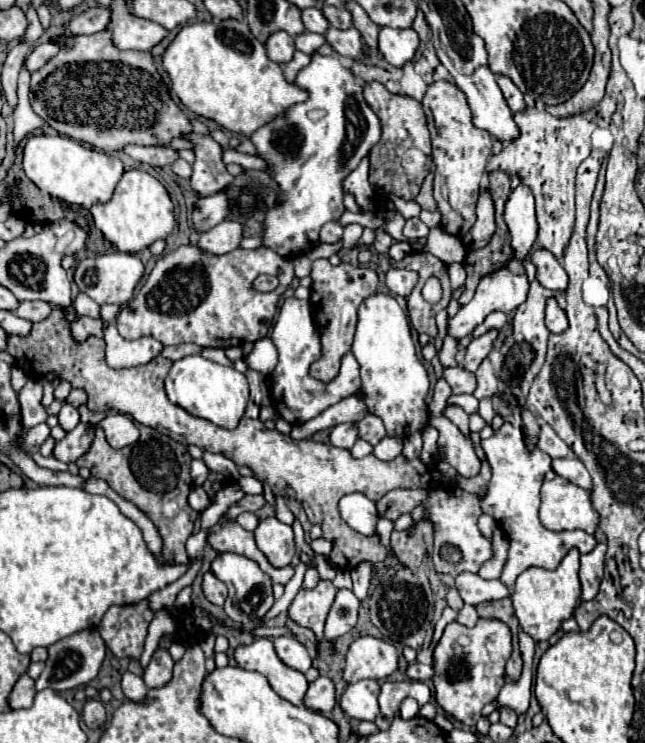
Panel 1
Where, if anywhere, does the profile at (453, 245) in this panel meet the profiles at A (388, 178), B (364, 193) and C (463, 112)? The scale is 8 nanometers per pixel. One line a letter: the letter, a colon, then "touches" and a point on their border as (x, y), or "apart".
A: apart
B: apart
C: touches (449, 232)

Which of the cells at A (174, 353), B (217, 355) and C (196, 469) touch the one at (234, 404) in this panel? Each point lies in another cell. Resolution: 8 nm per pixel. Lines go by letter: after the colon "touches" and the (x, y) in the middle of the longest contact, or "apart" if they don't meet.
A: touches (180, 358)
B: touches (215, 361)
C: apart

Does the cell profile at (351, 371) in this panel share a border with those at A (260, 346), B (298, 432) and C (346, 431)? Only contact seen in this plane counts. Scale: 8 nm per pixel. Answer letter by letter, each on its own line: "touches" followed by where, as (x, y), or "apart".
A: touches (277, 354)
B: touches (326, 409)
C: apart

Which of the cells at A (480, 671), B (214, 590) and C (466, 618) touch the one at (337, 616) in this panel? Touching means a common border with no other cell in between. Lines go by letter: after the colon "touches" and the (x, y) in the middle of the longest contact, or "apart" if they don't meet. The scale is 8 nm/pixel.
A: apart
B: apart
C: apart

